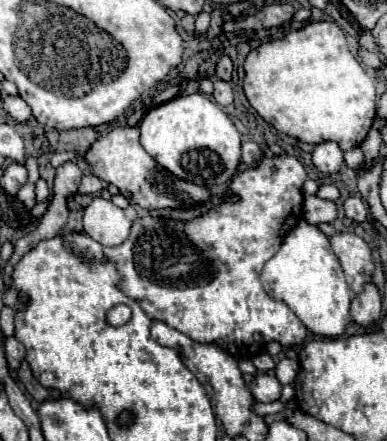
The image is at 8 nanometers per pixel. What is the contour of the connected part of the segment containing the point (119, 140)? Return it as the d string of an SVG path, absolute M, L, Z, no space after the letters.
M124 126L114 128L108 134L100 136L90 150L86 152L86 160L92 166L92 172L106 180L108 184L114 184L122 196L130 198L134 204L156 210L156 208L190 208L198 206L208 200L208 190L202 186L196 186L192 182L184 182L176 176L172 176L168 170L156 164L156 160L142 148L140 144L140 130L138 126Z

